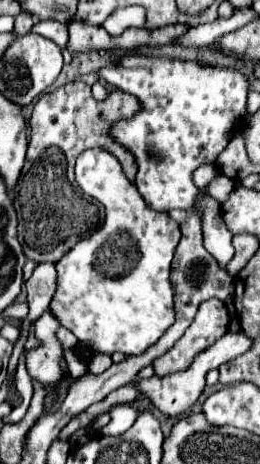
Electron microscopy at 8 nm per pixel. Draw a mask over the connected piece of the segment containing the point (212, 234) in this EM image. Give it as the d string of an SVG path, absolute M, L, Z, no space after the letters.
M205 194L199 196L195 210L203 212L203 236L205 236L205 248L211 256L215 256L215 260L219 262L219 266L227 268L227 264L231 262L235 250L231 246L231 232L227 232L227 224L223 222L221 214L219 214L219 206L217 202L213 202L211 198L207 198Z

